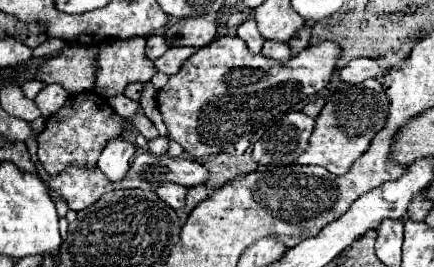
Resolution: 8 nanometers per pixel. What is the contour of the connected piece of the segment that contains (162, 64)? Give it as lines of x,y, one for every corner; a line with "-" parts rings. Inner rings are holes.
171,47
153,64
157,66
157,72
163,72
163,74
171,76
181,68
181,62
185,62
195,52
196,49
191,47

